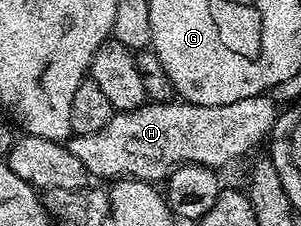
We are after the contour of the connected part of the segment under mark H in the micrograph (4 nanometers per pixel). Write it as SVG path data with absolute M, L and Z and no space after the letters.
M266 94L223 106L193 106L181 100L147 101L135 110L115 112L100 132L74 134L68 145L72 156L84 164L87 175L162 184L183 164L219 168L244 157L253 146L271 137L279 113L279 103Z

